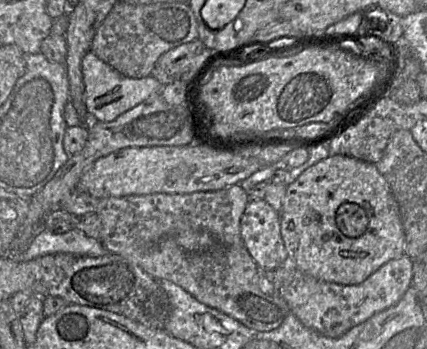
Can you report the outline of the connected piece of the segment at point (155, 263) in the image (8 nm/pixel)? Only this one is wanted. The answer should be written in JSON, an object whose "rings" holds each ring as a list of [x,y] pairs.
{"rings":[[[239,184],[216,191],[154,193],[99,200],[95,213],[102,223],[101,243],[110,253],[125,257],[157,280],[167,280],[182,287],[200,303],[257,331],[270,331],[279,327],[291,313],[288,304],[280,296],[266,295],[257,285],[257,265],[240,233],[240,220],[249,198]]]}

